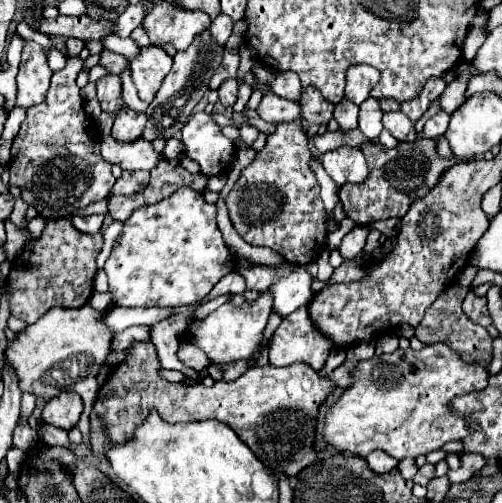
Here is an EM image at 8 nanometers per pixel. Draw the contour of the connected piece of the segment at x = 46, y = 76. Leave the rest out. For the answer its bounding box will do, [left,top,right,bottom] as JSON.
[16,41,52,109]

